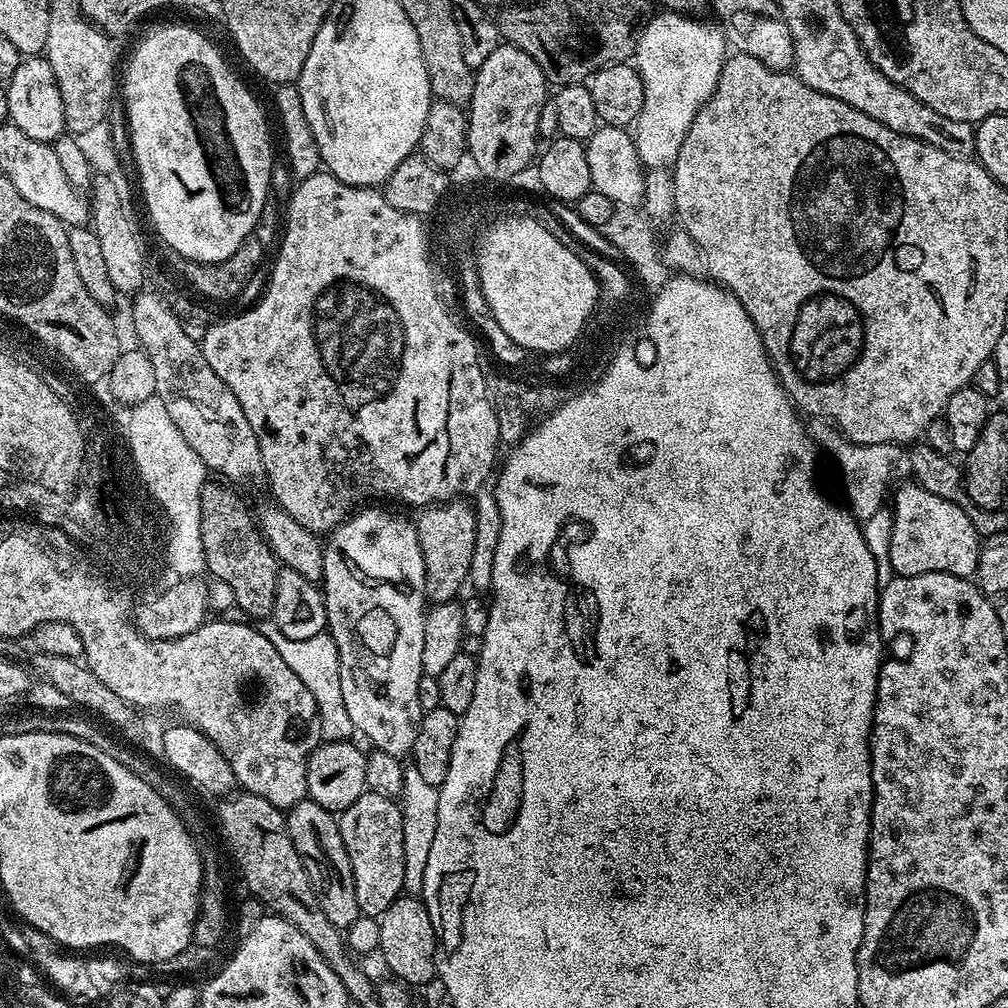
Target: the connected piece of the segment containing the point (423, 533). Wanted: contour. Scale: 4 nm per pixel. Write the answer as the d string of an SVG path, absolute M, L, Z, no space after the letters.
M467 499L445 500L421 507L414 516L418 546L424 555L425 597L432 604L446 604L457 599L460 587L469 583L468 571L474 553L475 510Z

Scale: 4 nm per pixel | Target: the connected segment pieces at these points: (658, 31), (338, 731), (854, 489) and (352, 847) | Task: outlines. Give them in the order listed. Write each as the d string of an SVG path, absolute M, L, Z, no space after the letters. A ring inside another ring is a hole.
M667 10L661 11L659 14L653 15L652 19L644 25L640 39L636 41L636 54L634 57L634 67L640 73L642 80L642 89L645 90L645 98L642 103L641 113L638 114L634 123L634 139L636 141L636 149L638 150L638 158L640 163L644 165L644 203L642 205L642 212L644 216L651 221L653 225L659 226L663 220L673 219L676 203L674 202L674 182L672 181L672 169L676 167L676 159L678 158L678 150L682 150L682 142L686 138L686 134L690 130L690 122L694 122L694 118L698 114L698 110L710 98L710 94L714 94L714 86L718 86L718 78L722 74L722 66L726 59L726 41L723 32L715 23L700 20L704 18L697 18L692 14L685 14L683 12L669 12Z
M271 618L261 619L256 626L263 637L274 646L282 655L286 666L293 670L294 674L301 678L302 684L314 695L316 709L319 710L319 726L321 739L330 741L342 741L351 739L355 733L350 714L346 711L346 704L342 699L340 659L337 646L329 633L323 632L314 638L290 639L282 634L276 623Z
M819 418L813 419L810 431L813 440L821 449L824 448L836 459L840 467L840 476L844 479L844 496L848 499L847 511L856 517L857 521L863 522L870 519L878 510L885 507L886 497L889 495L888 483L900 464L899 444L855 444L853 440L844 437L839 428L833 426L829 421ZM884 495L885 500L884 500Z
M365 790L344 812L339 813L338 823L342 842L346 846L346 854L350 858L350 866L354 874L354 895L358 897L358 910L361 916L380 917L390 910L390 902L394 902L404 892L403 886L403 815L396 800L386 798L382 794Z

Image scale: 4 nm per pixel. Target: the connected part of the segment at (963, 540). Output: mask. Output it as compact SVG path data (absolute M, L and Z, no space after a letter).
M904 484L891 497L890 566L897 576L917 576L945 572L972 578L976 575L982 537L976 533L970 518L954 502L930 494L921 484Z

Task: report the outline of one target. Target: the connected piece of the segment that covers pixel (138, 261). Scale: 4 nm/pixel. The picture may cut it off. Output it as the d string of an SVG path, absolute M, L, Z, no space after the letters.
M100 178L98 182L92 182L92 186L98 186L98 192L90 194L90 224L99 236L102 258L109 270L110 282L114 284L119 295L135 295L145 287L146 276L146 244L138 226L139 221L134 216L126 219L122 214L120 200L123 195L116 194L114 186L108 180Z

